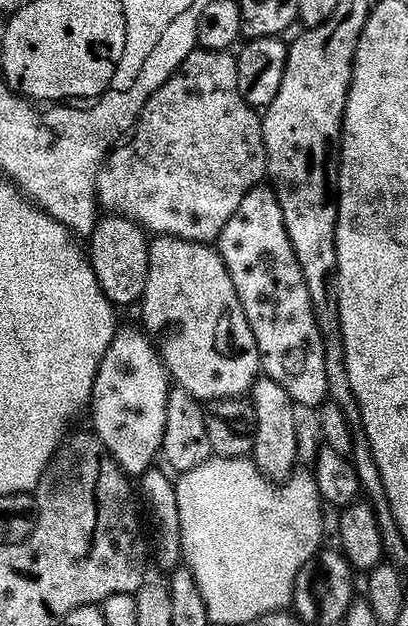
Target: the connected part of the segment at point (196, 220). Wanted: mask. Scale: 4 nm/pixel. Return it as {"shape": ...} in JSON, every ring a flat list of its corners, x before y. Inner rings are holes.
{"shape":[[196,48,195,52,188,55,187,62,180,67,175,76,170,78,167,84,152,97,151,102,143,110,141,120,138,122,130,140,120,144,107,158,106,165,99,173,99,203,108,214,123,217,124,220,133,222,134,225,139,226,148,234,175,237,178,241,192,241,197,245,211,245,218,242,219,236,223,234,229,223,229,219,233,219,233,215,241,207,243,200,254,189,260,188,264,184,268,173,263,122,260,114,256,110,250,109,241,95,238,60,230,52,214,53,208,49]]}

